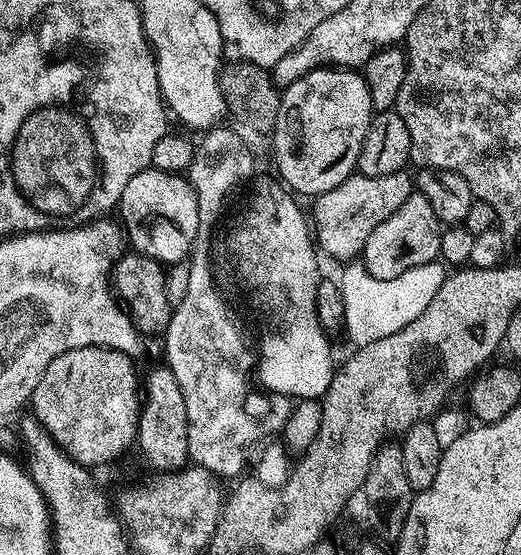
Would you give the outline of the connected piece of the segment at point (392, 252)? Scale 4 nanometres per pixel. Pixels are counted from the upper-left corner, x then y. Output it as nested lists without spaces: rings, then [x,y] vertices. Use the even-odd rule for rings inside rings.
[[[414,190],[407,202],[403,202],[403,206],[399,206],[399,210],[395,210],[387,222],[379,222],[379,226],[375,226],[371,233],[371,238],[367,238],[363,253],[364,266],[375,278],[386,280],[415,266],[432,264],[441,255],[442,231],[441,219],[435,210],[431,210],[431,202],[427,202],[421,191]]]

